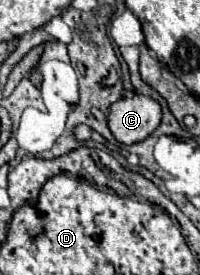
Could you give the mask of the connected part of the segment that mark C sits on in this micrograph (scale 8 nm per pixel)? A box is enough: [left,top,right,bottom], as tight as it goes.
[109,95,161,145]

